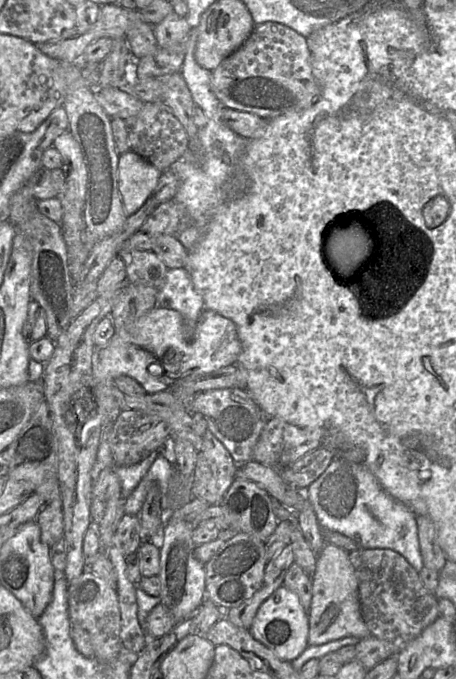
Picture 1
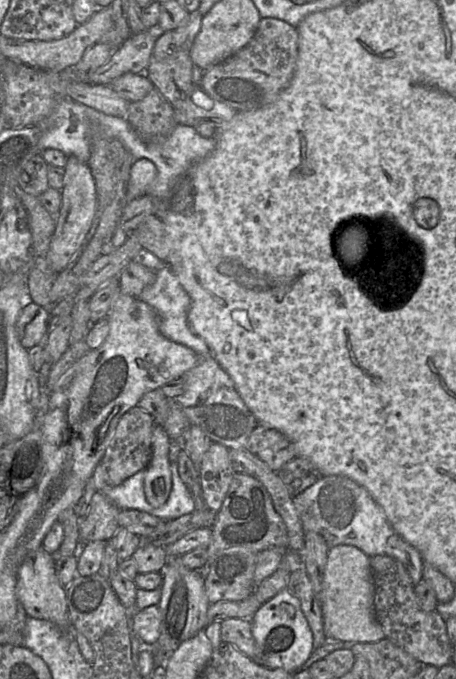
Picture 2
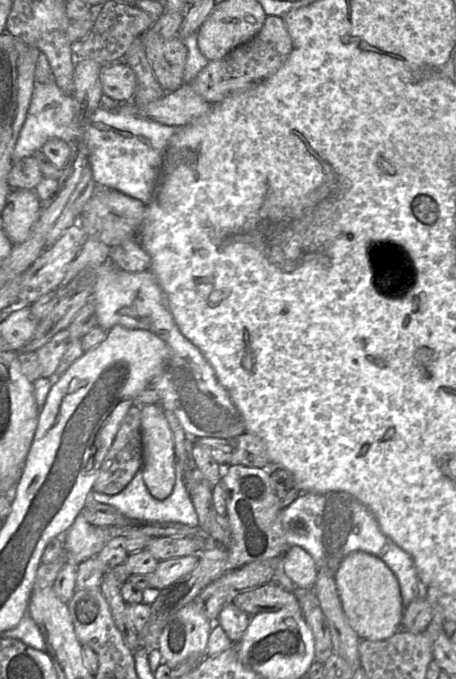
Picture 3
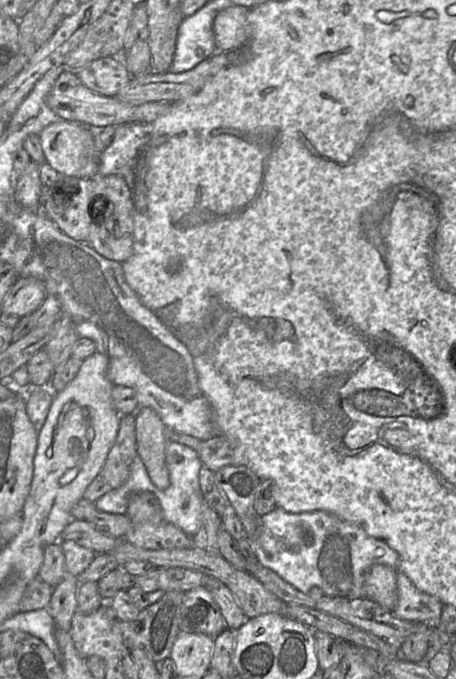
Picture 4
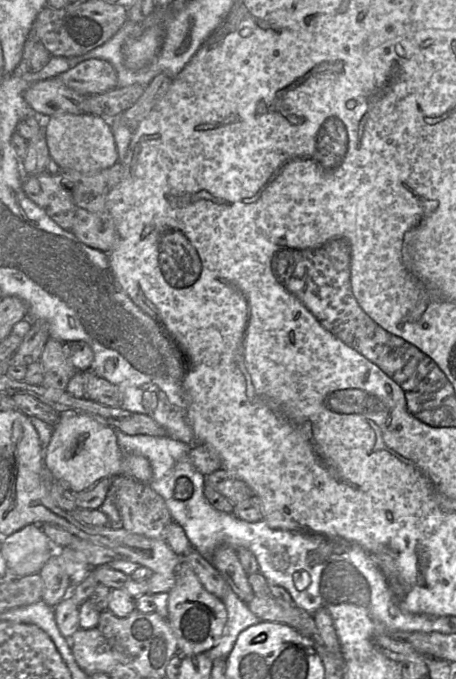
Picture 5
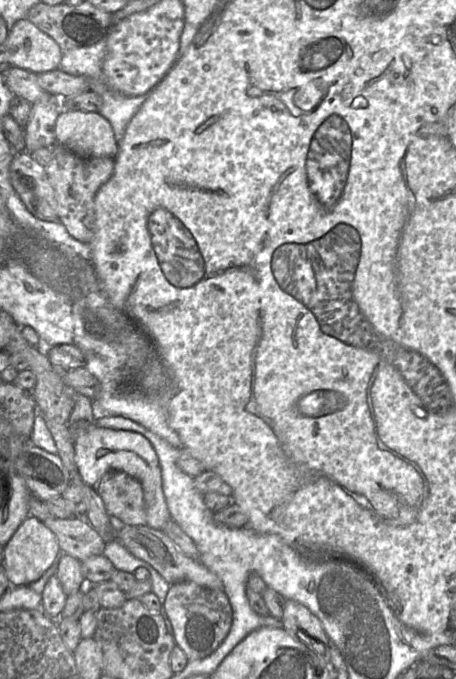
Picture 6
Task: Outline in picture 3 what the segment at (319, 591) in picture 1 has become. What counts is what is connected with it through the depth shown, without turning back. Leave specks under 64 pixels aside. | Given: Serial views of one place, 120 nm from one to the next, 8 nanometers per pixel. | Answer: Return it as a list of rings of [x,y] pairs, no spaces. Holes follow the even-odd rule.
[[[352,552],[341,562],[334,580],[348,622],[360,639],[385,640],[402,628],[404,607],[399,580],[380,558]]]

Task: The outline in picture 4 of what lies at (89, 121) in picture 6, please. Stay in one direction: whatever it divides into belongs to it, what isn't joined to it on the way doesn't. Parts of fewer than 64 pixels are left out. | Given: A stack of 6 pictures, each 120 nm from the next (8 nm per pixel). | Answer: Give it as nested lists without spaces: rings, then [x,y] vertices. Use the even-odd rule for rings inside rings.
[[[61,119],[45,127],[39,140],[46,162],[60,175],[88,179],[98,174],[101,152],[95,148],[93,129],[89,126]]]

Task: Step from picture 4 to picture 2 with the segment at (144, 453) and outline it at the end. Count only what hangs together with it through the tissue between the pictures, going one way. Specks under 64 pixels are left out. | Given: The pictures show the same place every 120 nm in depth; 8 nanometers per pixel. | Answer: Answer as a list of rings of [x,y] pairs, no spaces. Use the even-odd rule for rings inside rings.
[[[155,424],[152,434],[152,456],[144,479],[146,499],[154,508],[166,503],[172,488],[170,443],[171,440],[163,427]]]

